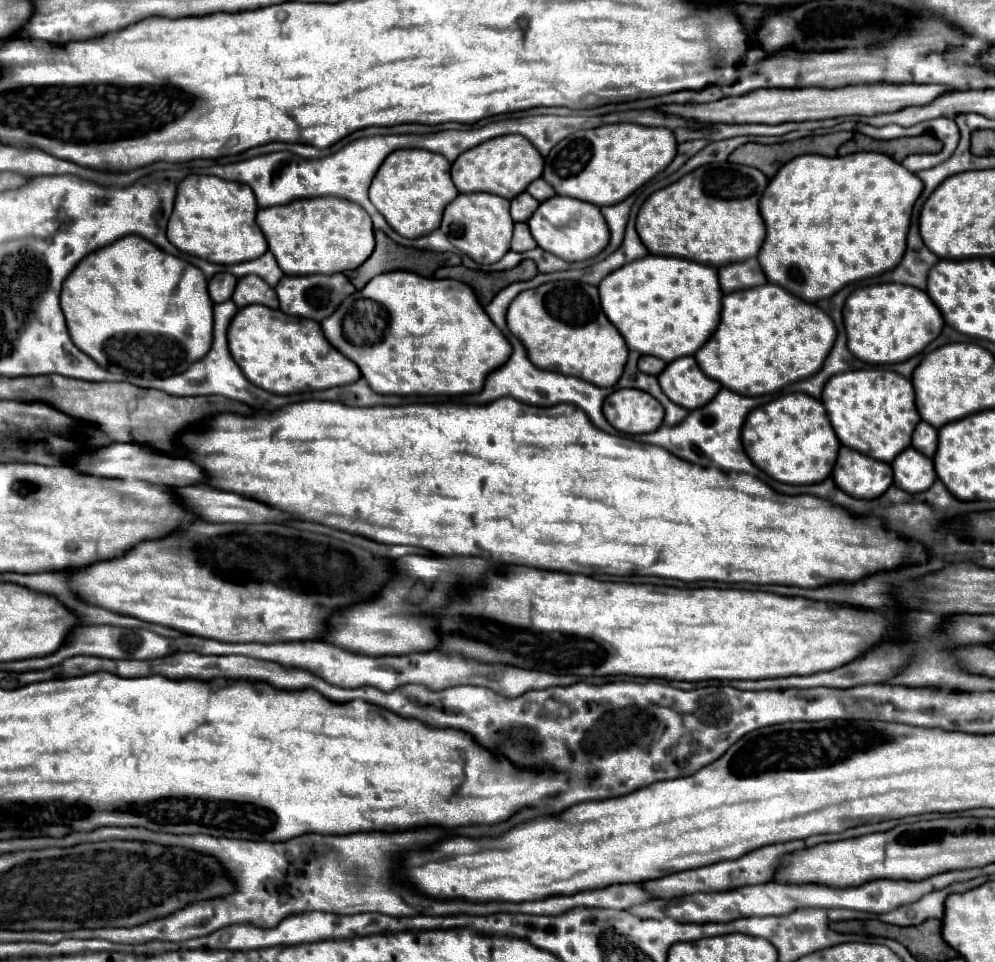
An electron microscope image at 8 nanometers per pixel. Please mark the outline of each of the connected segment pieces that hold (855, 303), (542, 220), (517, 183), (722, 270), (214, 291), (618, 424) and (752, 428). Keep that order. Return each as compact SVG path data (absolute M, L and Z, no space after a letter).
M881 283L855 289L845 301L843 319L849 351L857 359L873 365L901 363L913 355L919 355L933 339L937 339L945 325L941 311L933 305L925 291L899 283Z
M555 195L543 201L533 217L527 221L537 245L563 261L585 261L599 255L609 243L609 227L597 205Z
M503 135L497 139L489 139L473 149L461 153L457 157L457 161L453 163L451 175L453 175L453 183L459 193L485 191L485 193L495 193L505 199L513 199L513 197L521 195L531 181L535 181L543 175L543 165L545 165L545 161L543 161L541 153L537 153L537 149L533 149L533 145L529 141L525 141L525 137Z
M747 259L743 263L731 263L719 267L719 283L723 293L733 293L739 289L749 289L767 283L765 273L759 267L757 259Z
M217 273L209 281L209 297L213 303L223 303L229 301L233 295L233 289L237 285L237 279L231 273Z
M639 389L613 391L603 405L605 419L621 433L651 433L663 423L663 409L655 397Z
M787 393L777 399L773 399L767 405L761 405L753 409L743 425L741 431L741 441L747 457L769 477L781 483L789 485L811 485L825 481L831 475L833 461L837 459L837 437L833 437L833 429L829 429L829 419L825 417L825 407L821 405L819 399L813 399L811 395L805 393Z

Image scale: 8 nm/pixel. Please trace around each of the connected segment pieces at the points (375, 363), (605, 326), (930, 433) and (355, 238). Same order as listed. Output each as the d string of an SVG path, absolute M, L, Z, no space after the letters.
M391 271L371 279L361 291L321 323L327 341L361 369L371 389L381 395L471 395L479 393L485 377L511 357L511 343L489 321L473 289L455 279L427 279L409 271Z
M553 281L545 283L537 289L529 289L519 293L513 303L509 305L507 311L507 325L509 331L519 337L529 353L529 359L549 371L559 371L567 377L581 377L597 387L613 387L627 363L629 349L625 345L625 339L617 329L613 329L611 321L605 317L601 303L599 303L599 293L597 287L587 285L587 283L575 283L575 281Z
M921 421L913 431L913 443L911 445L919 453L923 453L925 457L933 457L933 453L937 449L937 431L931 425L925 425L925 421Z
M339 197L297 199L281 207L259 209L257 225L285 275L341 273L357 269L375 249L371 217L357 203Z

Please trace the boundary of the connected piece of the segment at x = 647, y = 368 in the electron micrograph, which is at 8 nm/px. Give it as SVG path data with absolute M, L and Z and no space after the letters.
M641 357L639 359L639 369L643 371L643 373L649 373L649 375L659 375L663 369L665 369L665 361L661 361L661 359L657 359L657 357Z

